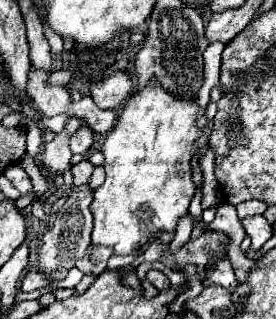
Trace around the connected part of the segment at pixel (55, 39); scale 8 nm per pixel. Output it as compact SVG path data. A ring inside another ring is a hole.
M43 26L43 32L48 40L48 43L51 47L51 51L53 54L57 54L63 51L63 41L60 36L57 36L52 29L45 28L46 26Z

